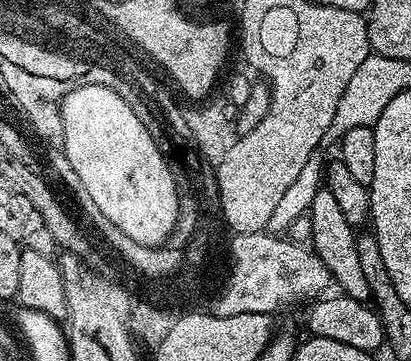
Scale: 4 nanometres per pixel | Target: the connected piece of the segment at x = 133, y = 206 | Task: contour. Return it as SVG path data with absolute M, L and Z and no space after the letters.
M85 82L83 85L76 85L64 95L60 104L61 120L64 123L64 136L62 144L64 144L63 158L66 160L69 167L72 167L78 175L78 181L82 181L82 186L86 188L86 193L90 193L90 198L93 199L94 205L98 205L98 209L102 209L102 213L106 213L106 218L109 221L114 221L114 225L118 225L118 229L122 229L122 233L126 233L126 237L131 237L133 241L138 241L143 247L159 247L169 242L168 234L173 230L177 230L179 221L179 193L175 183L175 173L171 171L169 162L164 159L162 153L158 151L155 141L151 139L150 133L147 131L147 125L143 118L139 119L137 108L131 107L118 93L112 92L108 88L104 88L100 84Z

